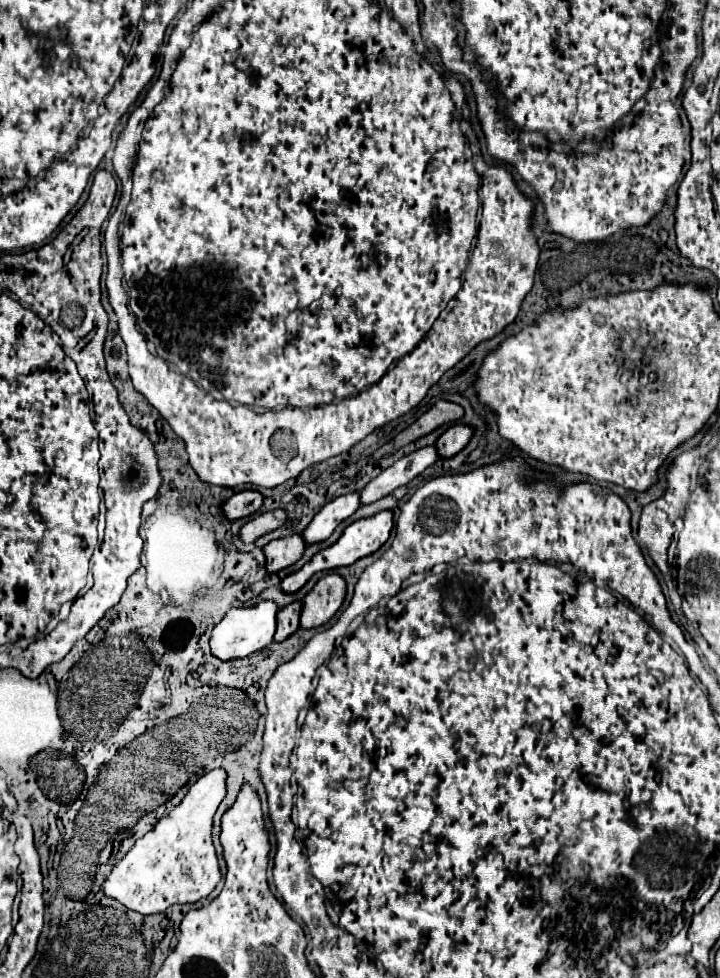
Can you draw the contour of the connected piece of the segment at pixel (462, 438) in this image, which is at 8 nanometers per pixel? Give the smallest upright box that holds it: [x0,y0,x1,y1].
[437,422,475,458]

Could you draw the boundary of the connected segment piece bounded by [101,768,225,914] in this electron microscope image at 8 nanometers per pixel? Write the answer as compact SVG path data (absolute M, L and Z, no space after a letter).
M211 770L199 778L183 802L165 818L161 818L151 832L135 842L135 846L115 864L113 872L101 884L105 896L119 900L129 910L141 914L165 912L173 904L197 902L207 898L217 886L221 874L211 842L213 814L225 796L225 770Z

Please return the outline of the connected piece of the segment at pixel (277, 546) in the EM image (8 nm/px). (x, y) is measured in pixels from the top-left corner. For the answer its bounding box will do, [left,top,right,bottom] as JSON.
[263,534,305,572]

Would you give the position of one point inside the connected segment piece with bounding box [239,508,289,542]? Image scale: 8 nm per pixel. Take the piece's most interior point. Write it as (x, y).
(268, 521)

